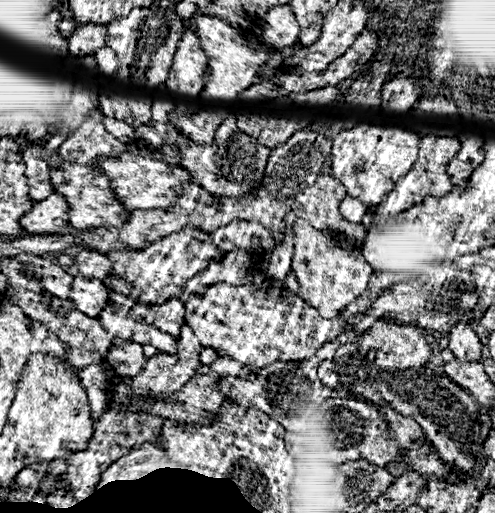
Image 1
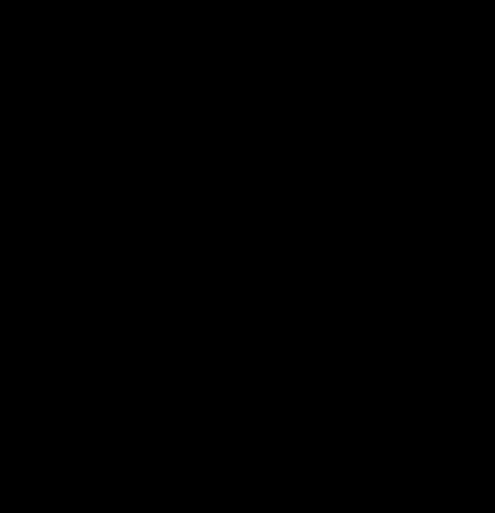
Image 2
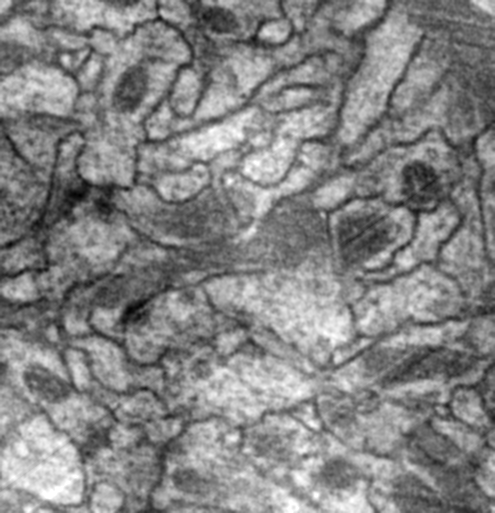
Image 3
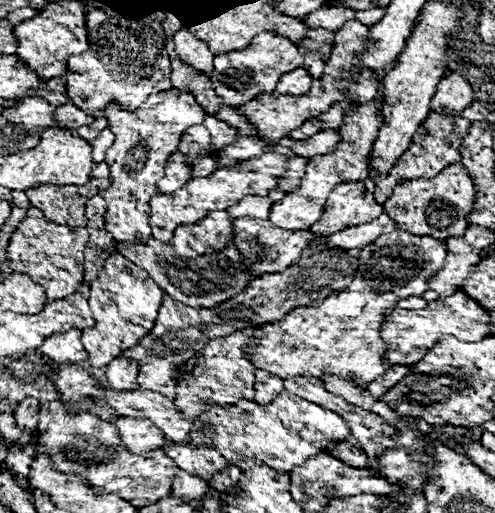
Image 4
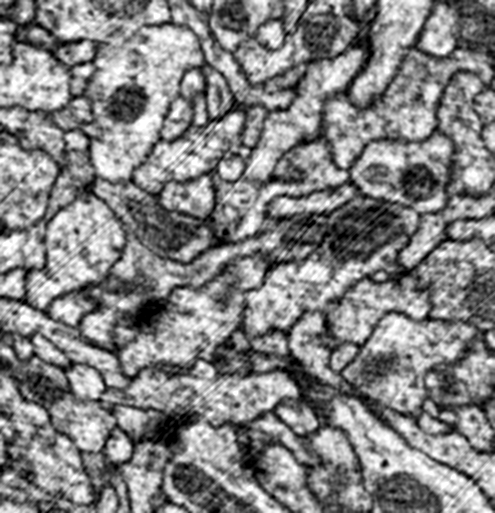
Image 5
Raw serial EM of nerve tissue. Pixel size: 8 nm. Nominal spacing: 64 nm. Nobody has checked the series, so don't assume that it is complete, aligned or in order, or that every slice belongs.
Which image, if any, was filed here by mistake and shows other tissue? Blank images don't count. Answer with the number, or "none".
none

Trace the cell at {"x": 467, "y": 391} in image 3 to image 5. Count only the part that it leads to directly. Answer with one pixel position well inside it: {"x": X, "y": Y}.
{"x": 470, "y": 421}

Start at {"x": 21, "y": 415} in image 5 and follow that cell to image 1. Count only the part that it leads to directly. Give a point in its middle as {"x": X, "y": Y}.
{"x": 48, "y": 417}

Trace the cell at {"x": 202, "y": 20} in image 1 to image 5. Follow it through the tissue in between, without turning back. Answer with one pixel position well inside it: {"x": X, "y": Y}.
{"x": 326, "y": 29}

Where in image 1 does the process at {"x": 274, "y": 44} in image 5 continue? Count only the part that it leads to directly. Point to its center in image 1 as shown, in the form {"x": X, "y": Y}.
{"x": 283, "y": 29}

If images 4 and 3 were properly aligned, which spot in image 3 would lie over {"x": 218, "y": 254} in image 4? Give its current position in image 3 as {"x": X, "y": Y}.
{"x": 199, "y": 202}

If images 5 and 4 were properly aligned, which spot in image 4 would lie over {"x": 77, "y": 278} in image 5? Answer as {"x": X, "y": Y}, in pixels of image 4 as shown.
{"x": 129, "y": 339}

